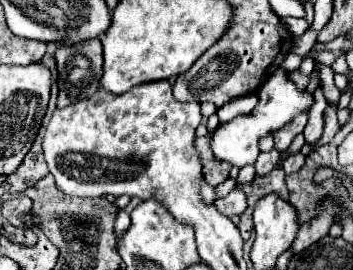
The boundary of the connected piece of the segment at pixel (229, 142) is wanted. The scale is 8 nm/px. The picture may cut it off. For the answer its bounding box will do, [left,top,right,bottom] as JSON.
[210,69,314,167]

